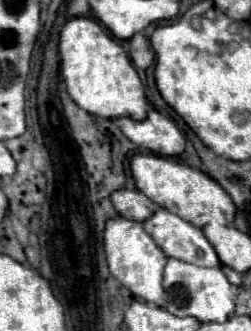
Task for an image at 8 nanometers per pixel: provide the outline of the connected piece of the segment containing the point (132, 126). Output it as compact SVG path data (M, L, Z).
M151 110L143 122L131 118L119 118L121 132L139 148L151 150L161 156L179 156L185 150L185 138L177 130L175 122L157 110Z

